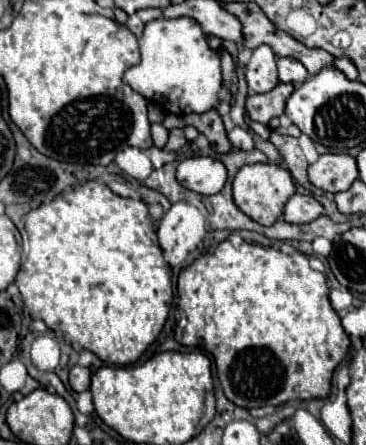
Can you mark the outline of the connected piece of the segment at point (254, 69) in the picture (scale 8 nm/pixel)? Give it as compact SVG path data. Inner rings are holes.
M258 46L246 66L246 80L254 92L270 92L278 84L278 68L276 56L272 48Z

